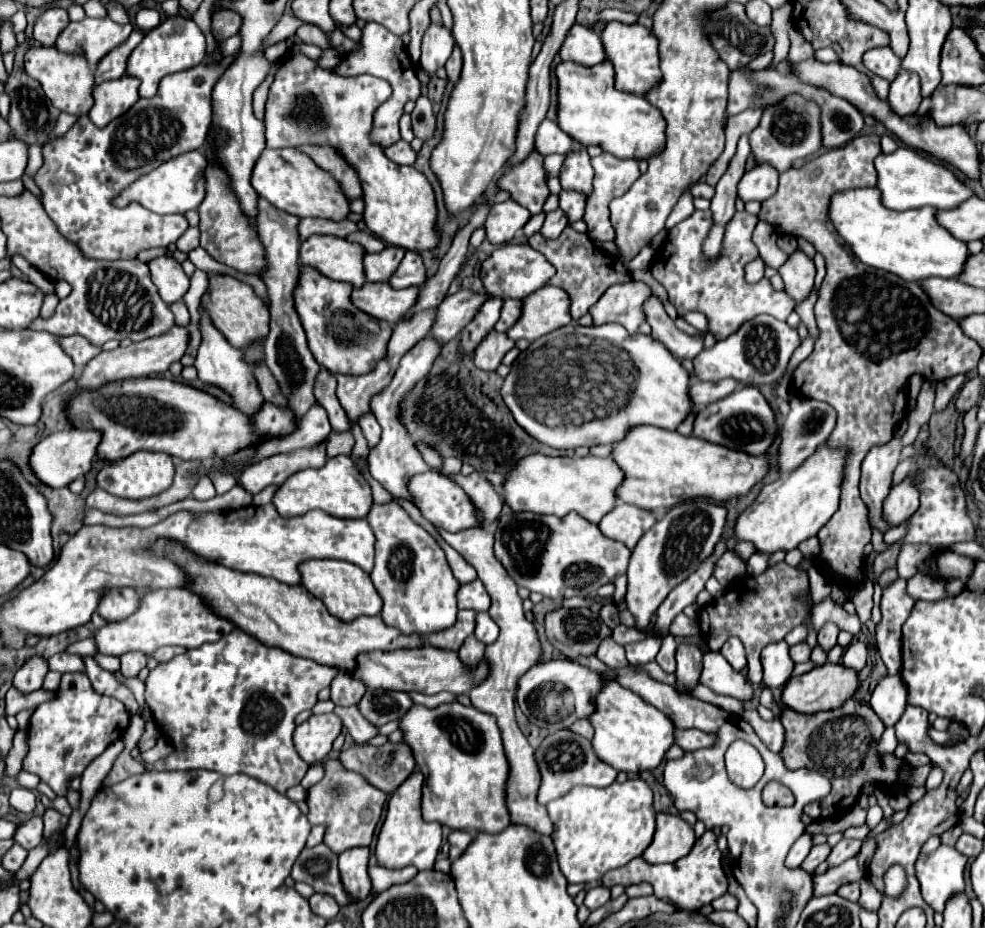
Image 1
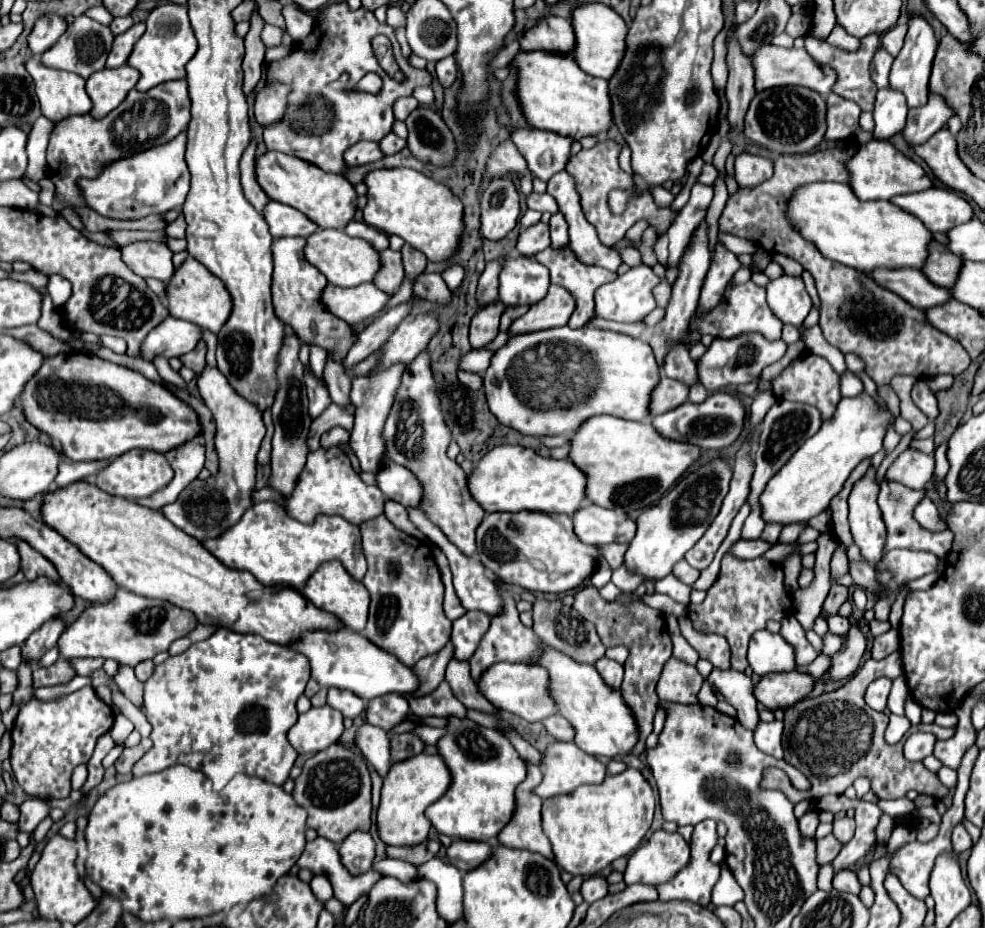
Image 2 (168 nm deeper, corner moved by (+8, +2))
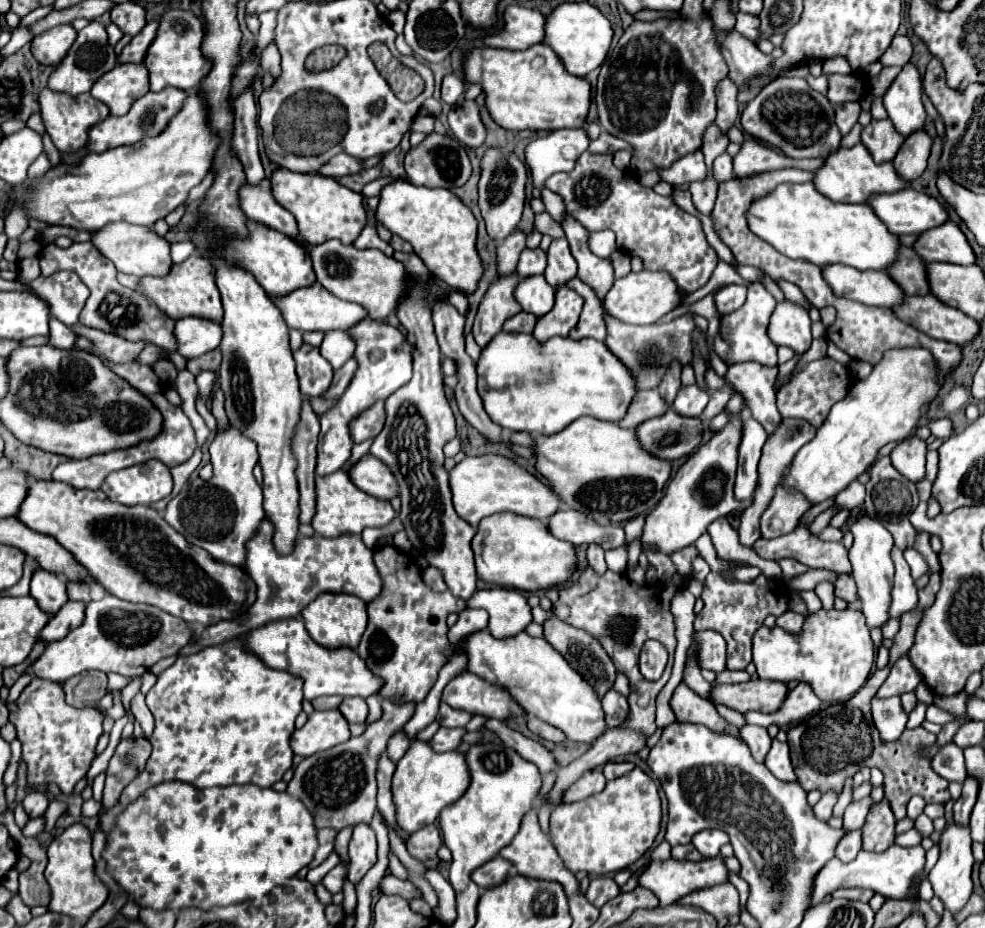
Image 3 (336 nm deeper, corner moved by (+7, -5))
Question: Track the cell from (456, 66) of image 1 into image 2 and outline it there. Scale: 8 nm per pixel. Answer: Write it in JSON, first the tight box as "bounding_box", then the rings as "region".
{"bounding_box":[435,55,459,87],"region":[[[449,55],[447,59],[437,61],[435,73],[437,73],[437,77],[439,77],[439,81],[441,81],[443,87],[449,87],[457,79],[457,71],[459,69],[457,69],[457,63],[455,63],[455,57],[453,55]]]}

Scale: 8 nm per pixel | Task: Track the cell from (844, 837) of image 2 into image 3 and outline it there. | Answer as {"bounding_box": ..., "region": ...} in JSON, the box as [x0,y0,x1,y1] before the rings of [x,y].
{"bounding_box":[844,796,874,832],"region":[[[866,796],[866,798],[862,798],[862,800],[856,800],[856,802],[850,802],[848,808],[846,808],[846,812],[844,812],[844,828],[850,830],[850,832],[862,828],[872,804],[874,804],[874,802],[872,802],[870,796]]]}

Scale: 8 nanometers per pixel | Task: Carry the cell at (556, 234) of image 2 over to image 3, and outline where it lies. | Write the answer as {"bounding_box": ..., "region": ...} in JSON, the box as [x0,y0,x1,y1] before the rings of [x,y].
{"bounding_box":[544,238,576,288],"region":[[[566,238],[552,242],[548,250],[548,268],[544,272],[544,278],[552,288],[566,286],[572,278],[576,278],[576,260],[570,254]]]}

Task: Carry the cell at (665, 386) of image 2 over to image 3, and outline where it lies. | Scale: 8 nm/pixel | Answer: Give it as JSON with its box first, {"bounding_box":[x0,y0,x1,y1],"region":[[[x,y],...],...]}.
{"bounding_box":[616,390,668,428],"region":[[[644,390],[644,392],[638,392],[630,400],[626,416],[622,420],[618,420],[616,424],[620,424],[622,428],[636,428],[636,424],[640,424],[652,416],[660,416],[666,410],[668,408],[664,408],[664,402],[660,400],[660,394],[656,390]]]}

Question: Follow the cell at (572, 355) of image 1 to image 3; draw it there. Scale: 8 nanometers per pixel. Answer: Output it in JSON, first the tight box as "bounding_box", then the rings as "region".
{"bounding_box":[478,332,636,434],"region":[[[500,332],[482,350],[478,362],[478,392],[486,414],[492,422],[508,430],[526,430],[530,434],[556,434],[580,416],[592,416],[598,420],[616,422],[628,408],[628,398],[636,394],[636,382],[628,376],[628,368],[608,352],[604,342],[584,338],[552,338],[540,344],[532,334],[524,332]]]}

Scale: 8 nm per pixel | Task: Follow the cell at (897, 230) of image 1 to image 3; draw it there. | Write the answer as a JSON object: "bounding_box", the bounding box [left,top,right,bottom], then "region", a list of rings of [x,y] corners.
{"bounding_box":[746,184,898,270],"region":[[[780,184],[778,188],[770,190],[766,196],[754,200],[746,212],[748,228],[764,242],[772,244],[780,254],[788,258],[802,258],[812,264],[848,264],[860,270],[884,270],[892,264],[898,252],[898,238],[884,228],[878,216],[866,204],[844,204],[832,202],[826,196],[820,196],[812,184]]]}

